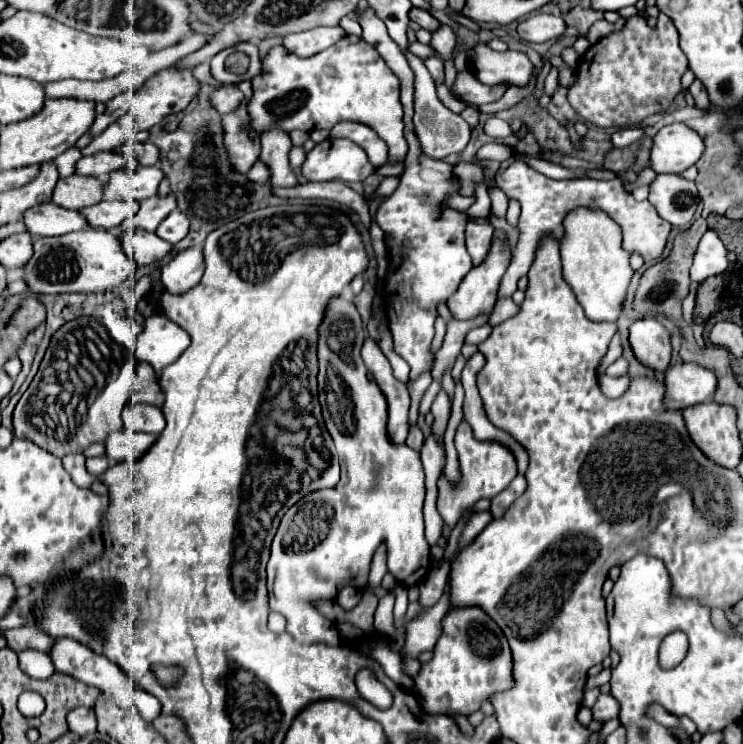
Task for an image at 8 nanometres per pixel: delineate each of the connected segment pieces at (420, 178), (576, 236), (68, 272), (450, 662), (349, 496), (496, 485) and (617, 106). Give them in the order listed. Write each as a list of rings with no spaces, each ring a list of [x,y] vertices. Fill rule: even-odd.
[[[368,9],[364,13],[364,17],[360,19],[360,25],[364,31],[362,39],[382,55],[386,65],[400,77],[400,83],[402,83],[402,105],[404,105],[404,115],[406,115],[406,139],[410,145],[408,157],[404,161],[406,171],[400,179],[398,189],[390,197],[386,197],[386,201],[382,201],[378,205],[374,219],[380,225],[380,229],[386,233],[386,243],[390,249],[388,251],[390,253],[390,265],[388,265],[388,273],[386,273],[386,287],[384,287],[384,309],[386,309],[386,317],[388,317],[388,327],[390,327],[392,337],[394,337],[396,353],[400,353],[406,359],[406,363],[410,365],[410,381],[416,381],[418,375],[422,371],[426,371],[428,367],[432,367],[432,363],[434,363],[434,357],[430,353],[430,343],[434,339],[434,323],[438,319],[438,305],[446,303],[458,291],[464,275],[472,269],[472,259],[468,257],[468,251],[464,245],[464,227],[466,227],[468,215],[464,211],[444,207],[446,199],[456,195],[462,187],[460,179],[454,175],[452,165],[446,161],[420,157],[420,149],[416,149],[416,137],[412,137],[412,69],[408,67],[404,53],[388,37],[386,25],[376,15],[372,15],[372,9]]]
[[[576,207],[564,217],[564,237],[560,241],[560,255],[562,255],[562,267],[564,267],[564,279],[576,293],[580,305],[584,307],[584,313],[592,321],[616,321],[620,313],[622,299],[626,295],[628,281],[632,277],[630,267],[630,253],[622,247],[622,229],[608,217],[602,209],[586,209]]]
[[[82,229],[60,237],[34,239],[34,253],[20,267],[28,291],[32,293],[68,293],[68,291],[106,291],[134,275],[134,263],[124,253],[120,239],[104,229]]]
[[[476,605],[462,607],[462,609],[454,607],[442,619],[442,635],[434,647],[434,657],[428,663],[420,663],[420,671],[418,671],[416,685],[414,685],[414,697],[418,699],[422,709],[428,713],[468,715],[468,713],[480,709],[480,701],[488,699],[488,695],[492,695],[496,691],[504,691],[504,689],[508,689],[508,685],[512,685],[512,667],[510,665],[512,665],[512,655],[510,655],[508,641],[506,641],[504,633],[498,629],[498,625],[494,623],[494,619]]]
[[[332,297],[324,319],[318,327],[318,399],[322,405],[322,417],[336,449],[342,455],[346,467],[346,479],[336,487],[318,489],[294,503],[280,521],[276,537],[270,547],[268,573],[269,608],[286,617],[286,633],[304,644],[325,643],[338,646],[342,638],[336,623],[328,621],[314,609],[316,599],[334,599],[344,585],[363,590],[368,585],[371,559],[376,547],[386,541],[388,545],[388,571],[396,581],[406,587],[420,585],[430,571],[430,553],[426,553],[424,537],[424,471],[420,455],[406,445],[392,445],[386,437],[388,407],[386,397],[374,381],[366,377],[366,367],[360,359],[362,349],[362,319],[352,301],[344,297]]]
[[[460,423],[458,425],[454,443],[456,443],[458,459],[460,459],[462,479],[460,479],[460,483],[456,487],[452,487],[452,485],[448,485],[448,481],[443,479],[442,475],[437,483],[437,509],[448,527],[454,527],[456,521],[460,519],[462,511],[472,507],[478,499],[492,499],[492,497],[496,497],[496,493],[506,489],[510,485],[510,481],[518,473],[516,459],[514,459],[512,451],[504,449],[504,445],[500,445],[498,441],[478,441],[478,439],[474,439],[472,429],[470,429],[468,423]]]
[[[661,12],[654,29],[646,25],[646,19],[630,17],[620,31],[600,39],[580,57],[568,101],[584,121],[596,127],[630,127],[672,105],[686,69],[688,61],[678,47],[678,33],[670,17]]]

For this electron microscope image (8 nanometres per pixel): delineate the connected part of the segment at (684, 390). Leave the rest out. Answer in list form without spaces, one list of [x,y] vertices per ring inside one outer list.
[[[680,363],[666,371],[664,375],[664,407],[666,409],[684,409],[696,403],[712,401],[716,389],[716,377],[712,371],[694,365]]]

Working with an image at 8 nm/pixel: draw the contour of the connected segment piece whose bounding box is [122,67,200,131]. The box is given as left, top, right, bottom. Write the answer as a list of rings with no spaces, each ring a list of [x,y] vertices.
[[[164,69],[160,73],[156,73],[152,79],[148,79],[136,93],[132,99],[132,107],[128,111],[128,115],[122,119],[126,121],[128,127],[134,127],[136,131],[148,131],[150,127],[158,125],[162,121],[164,115],[168,113],[176,113],[188,107],[188,103],[192,101],[192,97],[196,97],[200,89],[200,83],[192,77],[190,69]]]

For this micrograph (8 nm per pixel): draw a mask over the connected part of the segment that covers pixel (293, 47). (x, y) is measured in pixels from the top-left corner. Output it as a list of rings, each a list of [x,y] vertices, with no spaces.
[[[316,27],[312,31],[300,31],[300,33],[286,35],[282,43],[290,53],[296,53],[300,57],[310,57],[338,43],[344,35],[346,31],[342,27]]]

